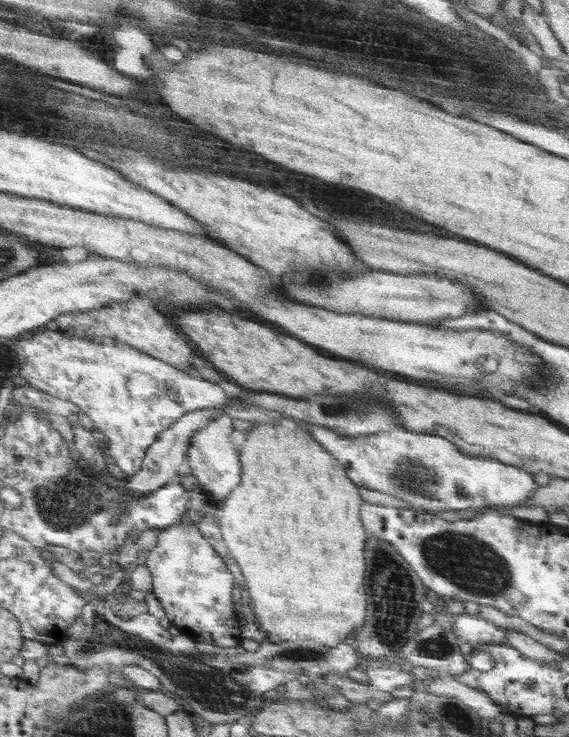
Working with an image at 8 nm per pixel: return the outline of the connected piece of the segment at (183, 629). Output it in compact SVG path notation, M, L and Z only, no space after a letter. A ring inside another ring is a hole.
M183 520L157 530L157 543L150 550L146 564L153 574L153 592L175 632L186 635L195 643L206 642L224 648L240 645L241 622L234 618L232 608L234 578L196 524Z

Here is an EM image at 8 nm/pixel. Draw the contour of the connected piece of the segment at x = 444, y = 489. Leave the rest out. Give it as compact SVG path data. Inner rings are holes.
M308 425L307 428L314 437L332 456L335 456L347 468L348 476L356 484L378 490L386 494L392 494L407 502L408 508L430 511L439 515L449 510L466 510L466 508L482 508L494 506L516 506L527 502L535 490L540 487L534 481L531 472L515 466L506 466L498 460L490 458L476 458L466 456L456 450L456 446L440 436L428 436L419 432L410 432L403 427L394 431L380 431L374 434L351 437L338 434L335 430L316 425Z

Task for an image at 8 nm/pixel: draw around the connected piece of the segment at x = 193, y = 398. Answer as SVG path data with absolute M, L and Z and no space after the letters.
M41 328L27 336L22 336L22 339L18 338L17 348L21 357L21 376L26 379L27 384L66 401L74 401L82 408L82 411L95 423L96 429L105 434L108 454L115 459L129 480L143 469L148 449L156 442L158 436L178 422L179 418L186 415L188 411L220 407L232 418L254 423L274 421L281 416L289 418L286 413L282 414L280 411L266 412L258 406L238 402L235 400L237 390L234 390L234 387L212 384L194 372L184 371L168 364L167 361L158 360L156 356L144 354L138 348L132 348L117 338L106 336L95 340L70 336L62 330Z

